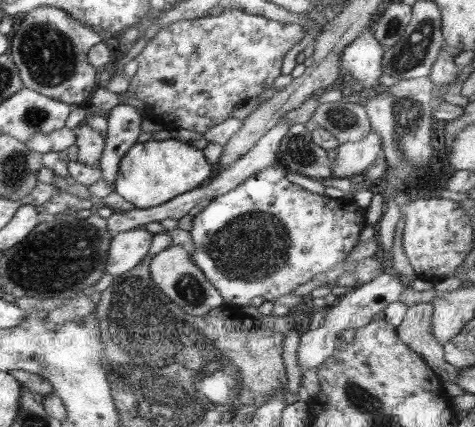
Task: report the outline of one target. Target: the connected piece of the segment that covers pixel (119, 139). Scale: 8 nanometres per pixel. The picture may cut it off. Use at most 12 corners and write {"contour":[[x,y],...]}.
{"contour":[[129,104],[106,113],[98,167],[115,186],[119,163],[137,143],[145,118]]}

